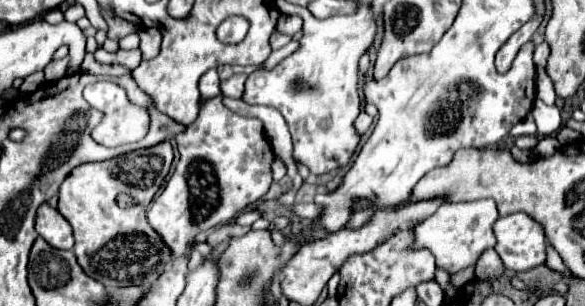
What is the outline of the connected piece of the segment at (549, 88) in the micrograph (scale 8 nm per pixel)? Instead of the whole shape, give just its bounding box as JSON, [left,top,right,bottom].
[537,68,557,106]

